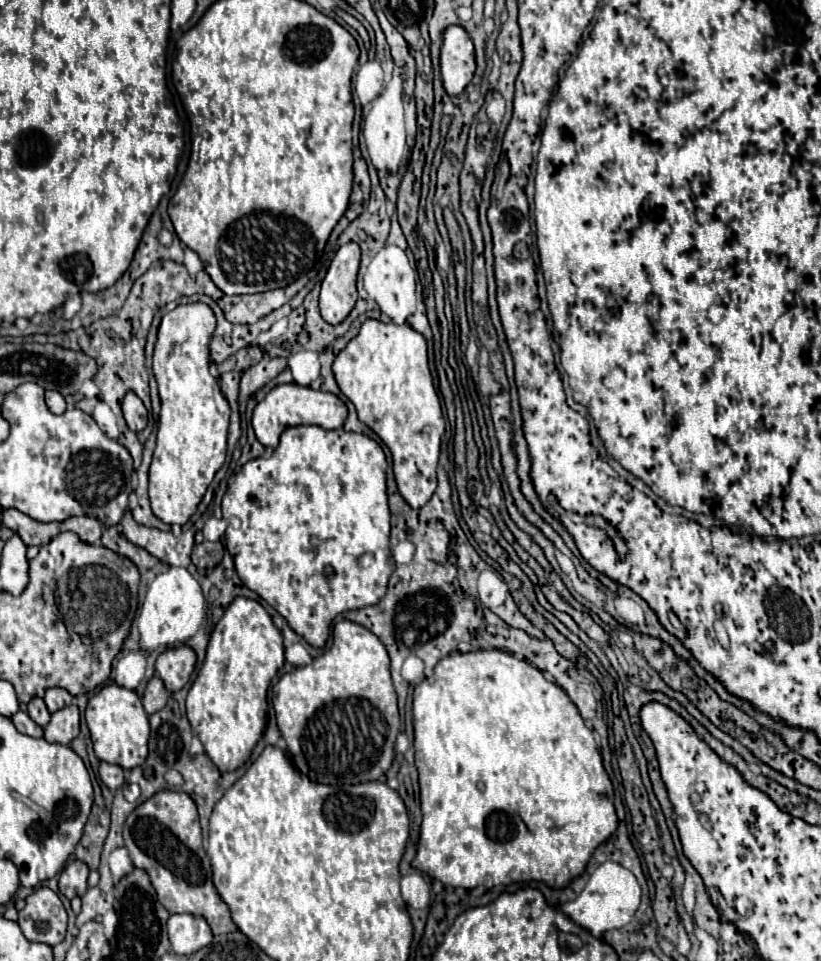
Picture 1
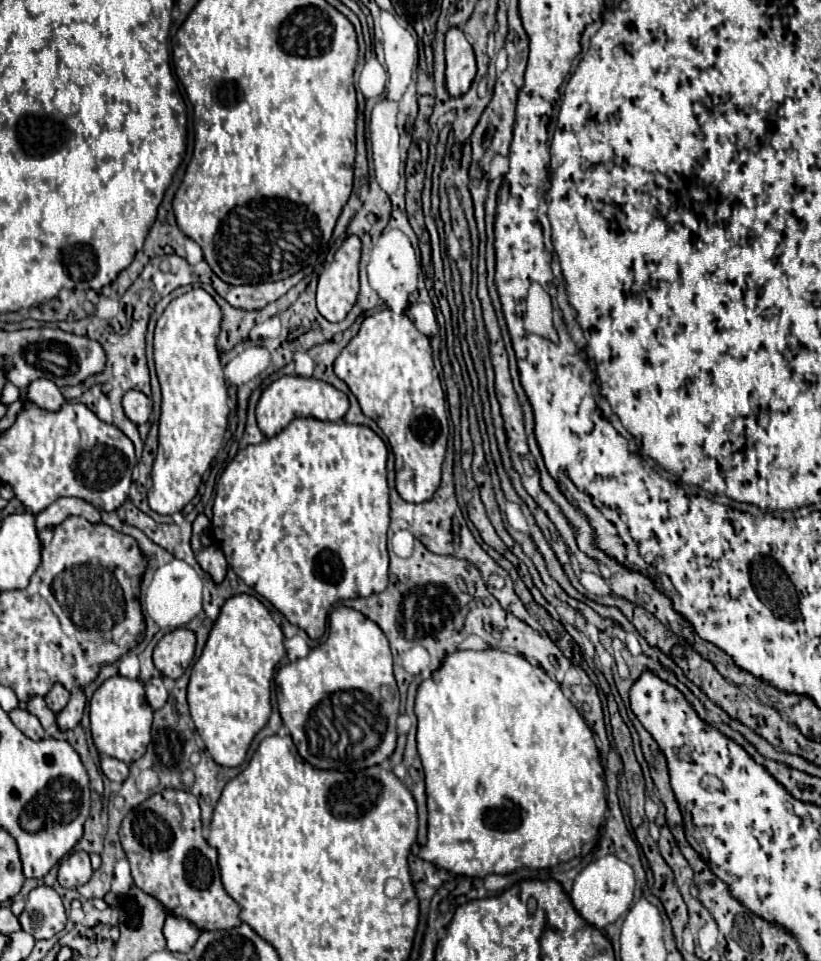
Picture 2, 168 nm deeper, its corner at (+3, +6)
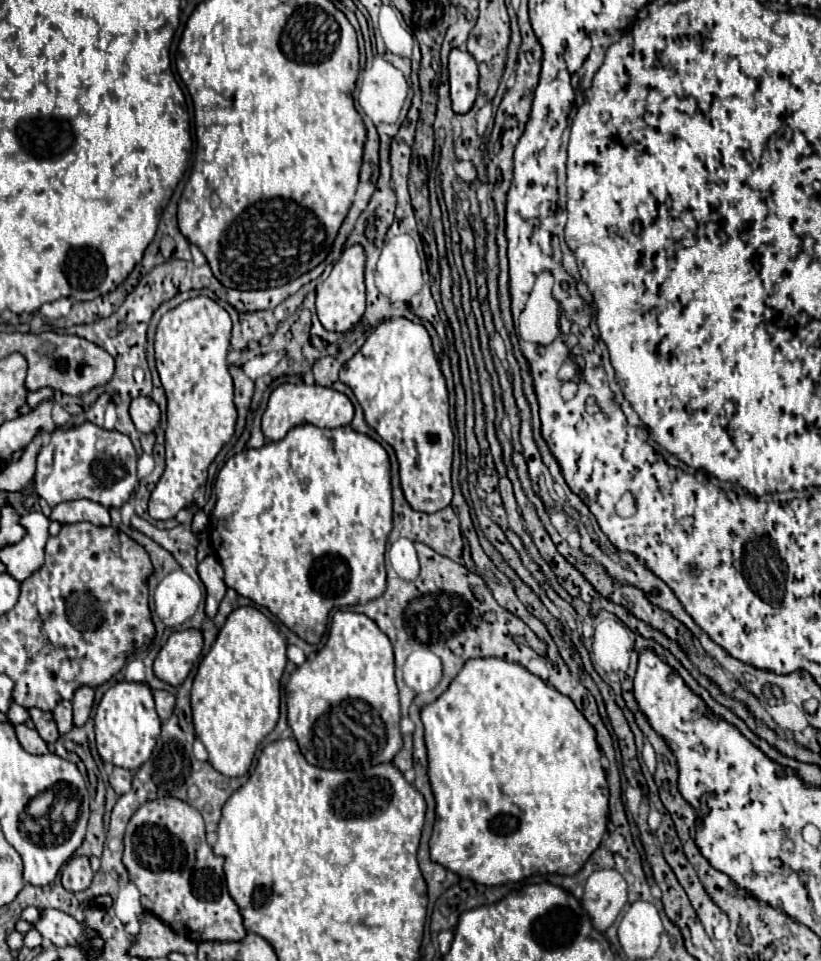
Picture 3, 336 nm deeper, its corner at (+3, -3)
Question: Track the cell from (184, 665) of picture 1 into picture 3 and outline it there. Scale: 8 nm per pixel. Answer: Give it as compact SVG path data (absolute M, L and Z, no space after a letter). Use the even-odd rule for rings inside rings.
M189 628L173 632L155 658L153 664L155 676L171 686L181 686L181 682L191 672L193 662L199 658L201 650L203 650L201 630Z

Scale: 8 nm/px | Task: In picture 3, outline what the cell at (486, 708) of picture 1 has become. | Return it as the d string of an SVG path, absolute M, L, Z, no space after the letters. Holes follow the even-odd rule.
M475 658L467 660L463 670L451 682L449 690L441 694L433 704L421 710L421 720L425 724L425 744L429 756L429 782L437 802L435 830L431 836L431 860L445 866L447 870L471 878L485 886L499 886L505 882L519 882L533 874L563 874L571 876L583 868L587 858L597 850L605 830L607 830L607 800L609 788L605 780L605 770L601 766L601 750L595 740L595 728L585 720L585 716L575 708L575 704L559 694L553 686L543 682L539 676L531 674L527 668L503 658Z

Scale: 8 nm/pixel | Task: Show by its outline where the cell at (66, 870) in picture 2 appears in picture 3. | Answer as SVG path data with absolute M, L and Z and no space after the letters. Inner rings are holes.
M73 856L61 870L63 886L71 892L79 892L79 890L89 888L91 878L93 878L93 870L89 866L87 856Z

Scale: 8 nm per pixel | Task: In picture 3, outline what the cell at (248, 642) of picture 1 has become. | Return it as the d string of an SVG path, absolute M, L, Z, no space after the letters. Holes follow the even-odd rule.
M243 606L227 616L215 644L199 664L191 688L195 734L205 744L211 766L225 776L247 774L257 746L279 720L285 648L271 620L257 608Z

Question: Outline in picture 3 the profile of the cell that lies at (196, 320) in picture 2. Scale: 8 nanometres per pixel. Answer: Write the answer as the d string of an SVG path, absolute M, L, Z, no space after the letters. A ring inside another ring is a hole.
M195 296L169 310L157 326L154 351L167 394L167 464L157 482L149 514L153 520L169 520L193 502L195 490L205 484L207 468L233 436L237 408L233 402L233 378L227 368L231 342L231 318L223 306L207 296Z

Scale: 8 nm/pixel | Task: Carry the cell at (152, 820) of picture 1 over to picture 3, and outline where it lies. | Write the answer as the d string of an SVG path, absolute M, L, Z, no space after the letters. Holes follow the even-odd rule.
M157 798L145 802L127 824L123 864L127 866L129 878L141 892L143 908L169 924L177 934L183 934L193 942L239 942L245 938L247 930L243 926L241 912L223 882L223 858L213 854L213 848L205 840L203 816L187 802L177 798Z

